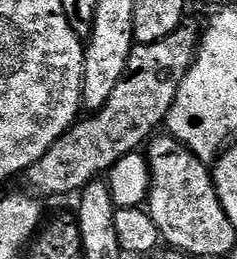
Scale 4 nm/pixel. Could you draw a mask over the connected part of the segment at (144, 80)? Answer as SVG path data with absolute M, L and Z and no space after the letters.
M181 23L175 31L167 34L167 38L159 38L159 42L134 43L127 58L127 70L123 70L123 78L119 78L119 86L115 86L111 98L107 98L105 105L92 118L82 119L63 133L51 146L51 150L47 150L47 154L43 154L43 158L39 158L39 162L29 169L27 179L34 188L34 193L42 192L37 193L42 197L65 196L68 192L80 193L81 189L87 187L95 178L104 177L109 169L115 166L115 162L119 162L119 158L138 151L164 125L175 102L175 94L179 94L179 86L197 56L199 28L189 23Z

